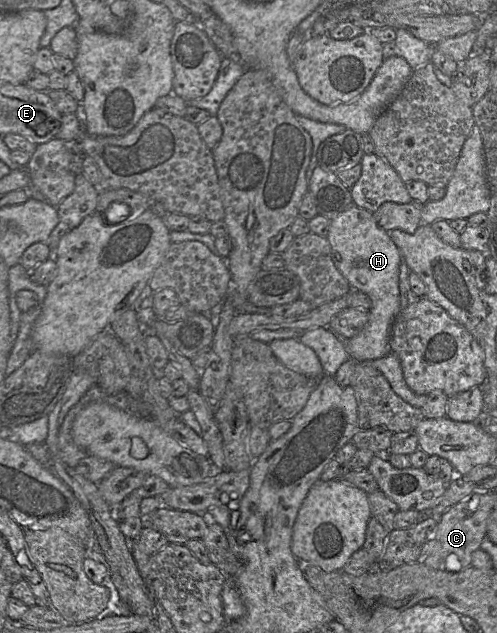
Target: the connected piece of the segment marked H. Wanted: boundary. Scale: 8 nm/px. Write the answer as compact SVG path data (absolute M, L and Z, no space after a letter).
M355 205L330 220L327 240L331 246L334 264L348 281L350 287L367 294L372 300L372 307L369 311L369 320L366 326L357 336L347 341L345 344L346 351L350 359L356 362L372 361L383 358L391 353L389 341L392 325L402 309L399 292L399 267L403 261L401 252L392 241L389 232L383 230L377 224L373 217L373 213Z

